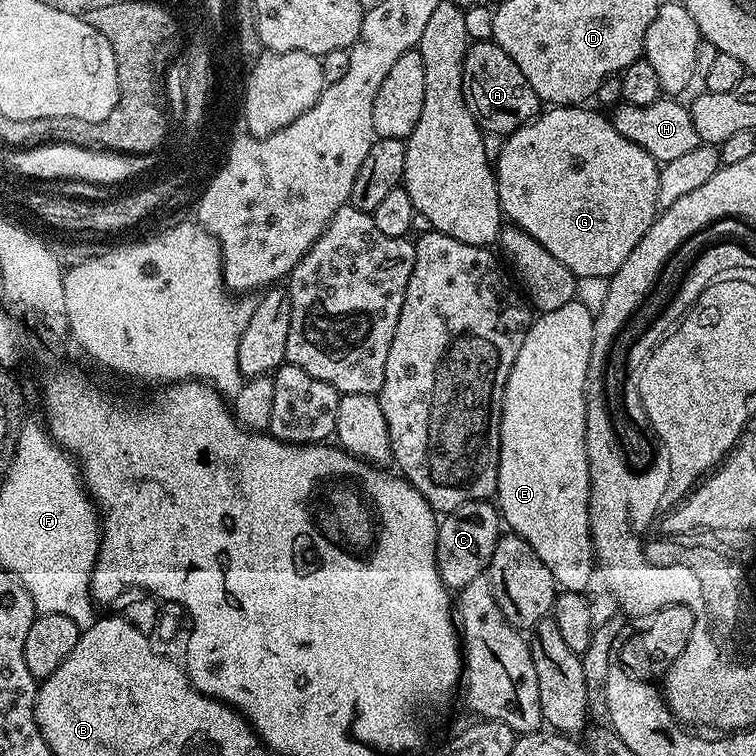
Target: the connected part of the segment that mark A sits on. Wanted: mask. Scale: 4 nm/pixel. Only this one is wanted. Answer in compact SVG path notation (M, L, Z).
M492 40L469 43L462 70L462 90L476 125L485 133L501 138L536 119L542 108L538 94L534 94L534 86L526 82L526 74L522 74L522 70L514 66L514 58Z

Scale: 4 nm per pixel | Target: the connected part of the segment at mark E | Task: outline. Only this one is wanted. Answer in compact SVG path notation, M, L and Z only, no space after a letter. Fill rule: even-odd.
M573 299L564 306L549 312L541 312L529 323L526 338L522 338L522 350L518 350L518 358L514 358L514 366L508 375L508 381L504 387L504 401L502 402L502 414L500 415L500 457L498 458L498 486L494 497L498 505L499 515L503 523L508 524L513 533L521 536L529 546L546 562L546 570L556 579L557 585L565 592L585 591L584 587L592 580L592 571L598 568L598 557L592 551L592 535L590 534L590 466L586 454L586 374L590 366L590 346L594 346L594 313L586 310L582 302Z

